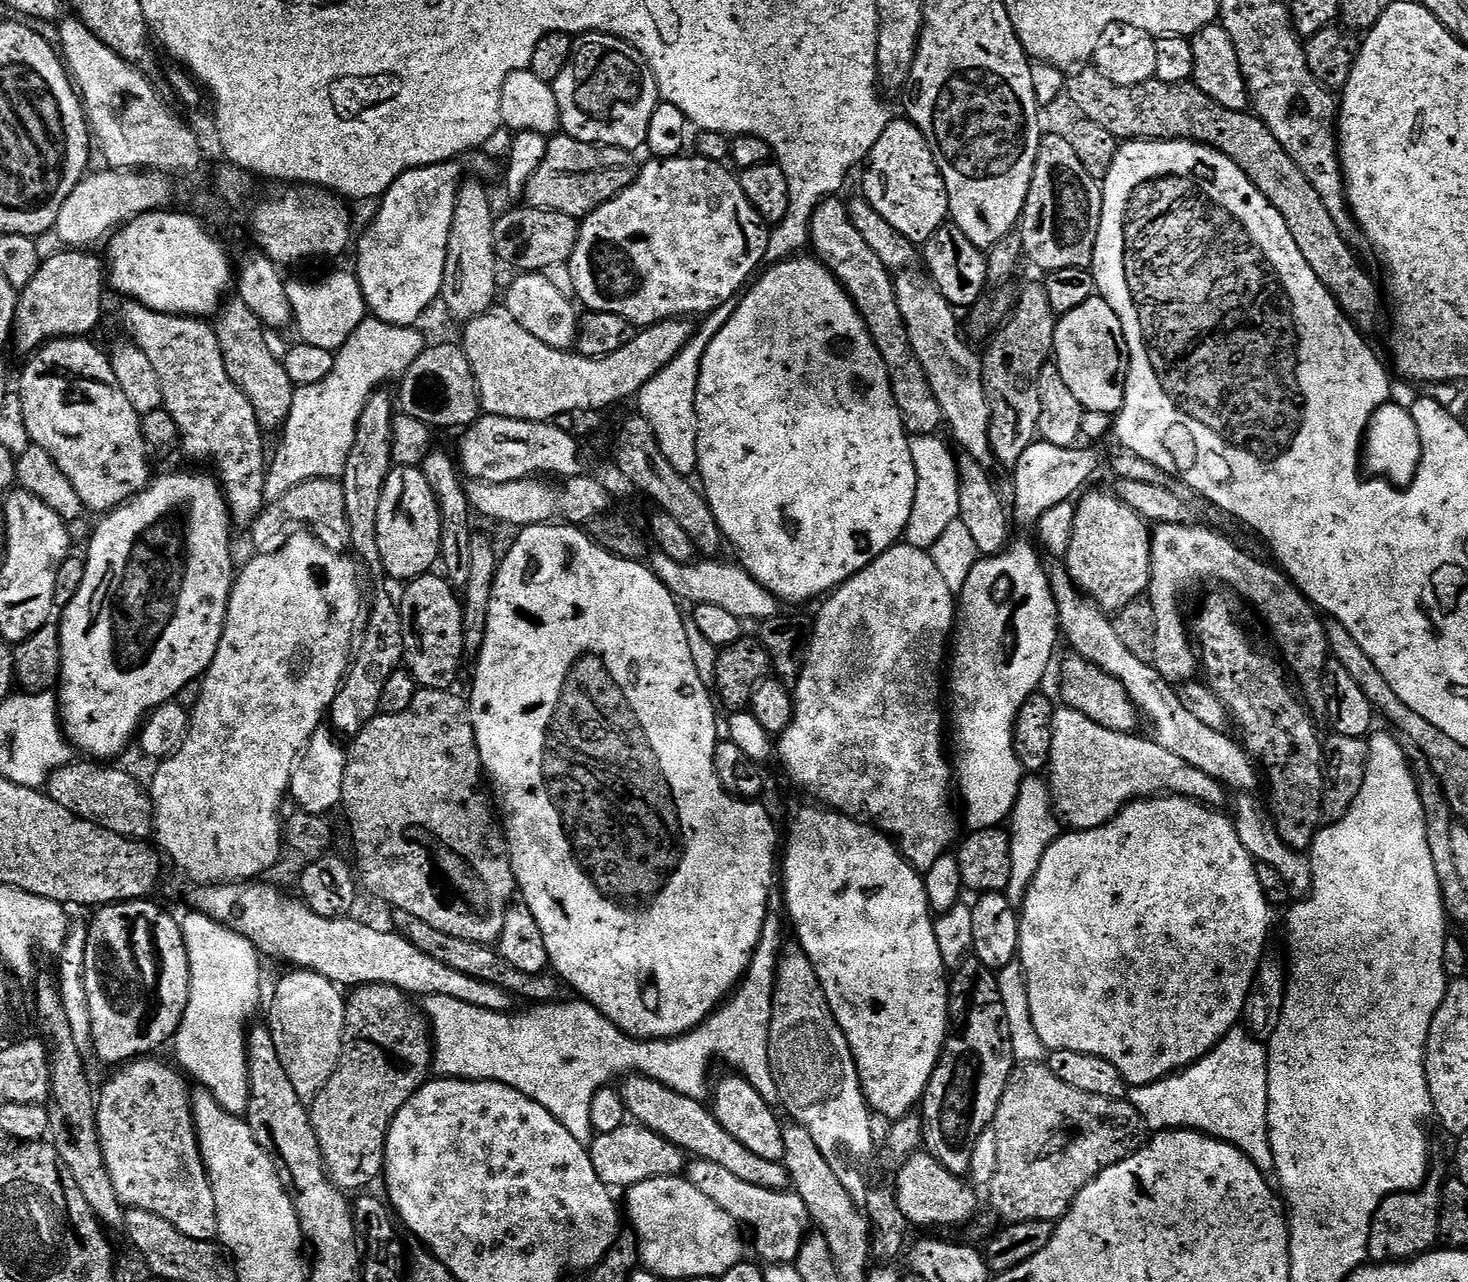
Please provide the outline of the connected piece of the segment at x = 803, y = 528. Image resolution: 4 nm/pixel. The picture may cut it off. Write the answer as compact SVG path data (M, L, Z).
M808 254L773 263L771 267L764 277L761 275L739 297L735 305L736 313L720 329L712 332L710 346L706 346L696 387L696 467L704 498L718 522L720 533L730 548L732 544L736 551L735 559L740 567L785 605L804 604L815 596L823 597L839 588L851 576L858 575L863 568L873 564L886 550L893 548L905 535L915 500L915 470L908 445L910 434L905 430L904 419L894 402L882 354L878 354L872 335L846 289L837 282L827 266Z

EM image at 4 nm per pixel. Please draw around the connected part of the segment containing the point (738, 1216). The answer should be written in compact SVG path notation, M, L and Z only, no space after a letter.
M693 1159L687 1165L686 1179L694 1186L698 1186L698 1190L702 1190L706 1198L714 1198L714 1202L718 1202L718 1206L722 1206L722 1210L726 1210L726 1214L730 1214L730 1218L734 1218L737 1224L743 1226L747 1231L748 1228L752 1231L752 1240L756 1243L757 1254L762 1259L768 1260L764 1262L792 1264L799 1257L800 1249L806 1244L804 1235L807 1234L808 1228L810 1229L812 1216L808 1213L806 1202L802 1202L802 1198L797 1196L795 1191L762 1190L762 1186L750 1186L750 1182L742 1182L742 1178L730 1174L730 1170L725 1170L723 1166L698 1159Z

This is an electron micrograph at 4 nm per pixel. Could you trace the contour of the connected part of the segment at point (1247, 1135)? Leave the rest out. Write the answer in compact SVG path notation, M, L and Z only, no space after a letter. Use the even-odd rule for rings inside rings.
M1237 1026L1189 1068L1181 1068L1153 1084L1133 1087L1130 1102L1149 1129L1191 1128L1260 1158L1269 1151L1267 1047Z

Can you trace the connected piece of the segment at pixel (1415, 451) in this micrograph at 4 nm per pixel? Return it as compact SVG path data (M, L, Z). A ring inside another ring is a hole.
M1395 402L1378 406L1369 420L1360 428L1360 440L1356 440L1356 480L1360 484L1388 484L1392 492L1408 496L1420 480L1420 468L1424 468L1424 436L1420 436L1420 424L1414 423L1411 407Z

